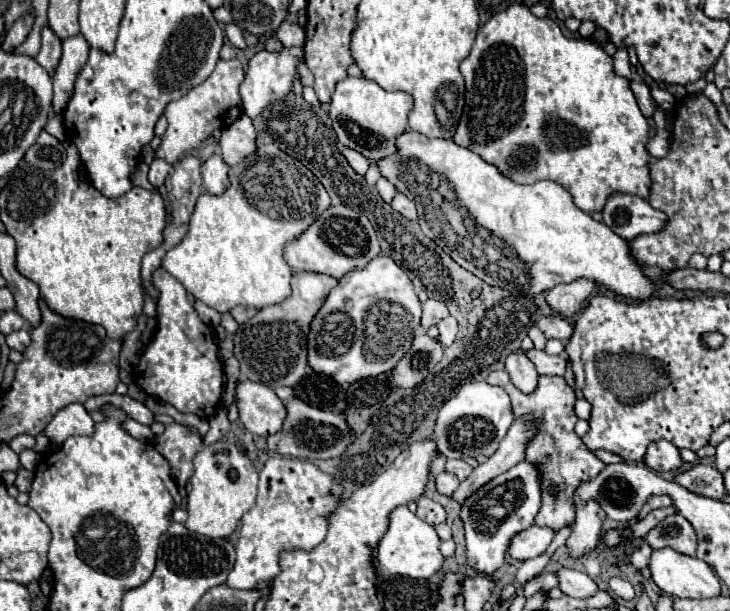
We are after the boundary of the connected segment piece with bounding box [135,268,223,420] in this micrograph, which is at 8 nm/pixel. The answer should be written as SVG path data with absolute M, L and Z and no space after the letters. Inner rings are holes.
M163 268L153 272L153 286L159 290L157 298L157 332L153 342L141 354L135 368L135 382L153 398L175 406L183 414L197 414L211 418L219 404L223 366L217 356L217 344L211 338L211 328L203 324L195 308L187 300L187 292Z

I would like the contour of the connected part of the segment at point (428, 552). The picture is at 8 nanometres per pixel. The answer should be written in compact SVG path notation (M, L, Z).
M399 506L389 514L389 530L377 546L377 564L383 572L391 576L411 576L429 578L443 566L443 556L439 552L439 536L433 526L417 518L407 506Z

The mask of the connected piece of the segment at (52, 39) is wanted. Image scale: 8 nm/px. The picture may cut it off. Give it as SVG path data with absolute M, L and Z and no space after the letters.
M43 26L41 30L41 50L35 56L35 60L49 72L53 74L59 60L61 60L61 40L51 32L49 26Z

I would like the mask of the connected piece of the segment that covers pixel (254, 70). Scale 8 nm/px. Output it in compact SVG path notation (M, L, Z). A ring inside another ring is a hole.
M283 48L281 54L271 54L267 50L261 50L249 60L249 68L239 90L243 100L243 112L249 118L257 118L271 100L283 100L291 92L293 88L291 82L297 76L297 70L295 70L297 62L303 62L303 48Z

